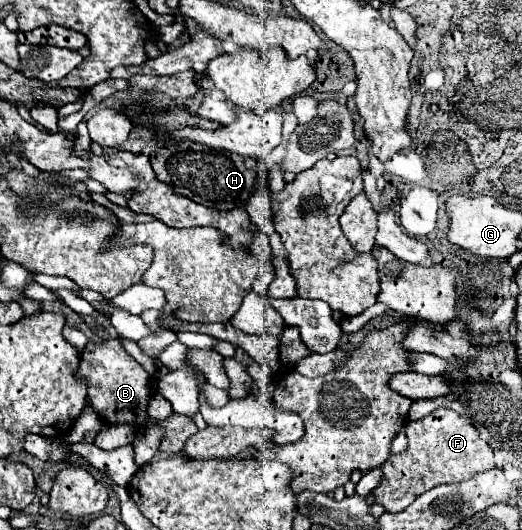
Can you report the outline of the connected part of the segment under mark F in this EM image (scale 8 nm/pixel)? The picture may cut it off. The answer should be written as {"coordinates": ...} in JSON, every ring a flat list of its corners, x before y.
{"coordinates":[[436,409,430,415,414,421,406,421,404,433,408,439,408,449,396,455,390,455,382,463,382,481,372,491,374,501,382,505,388,513,404,511,420,493,442,485,442,483,460,483,472,479,478,473,496,469,496,455,488,441,480,437,480,431,472,421,452,409]]}

